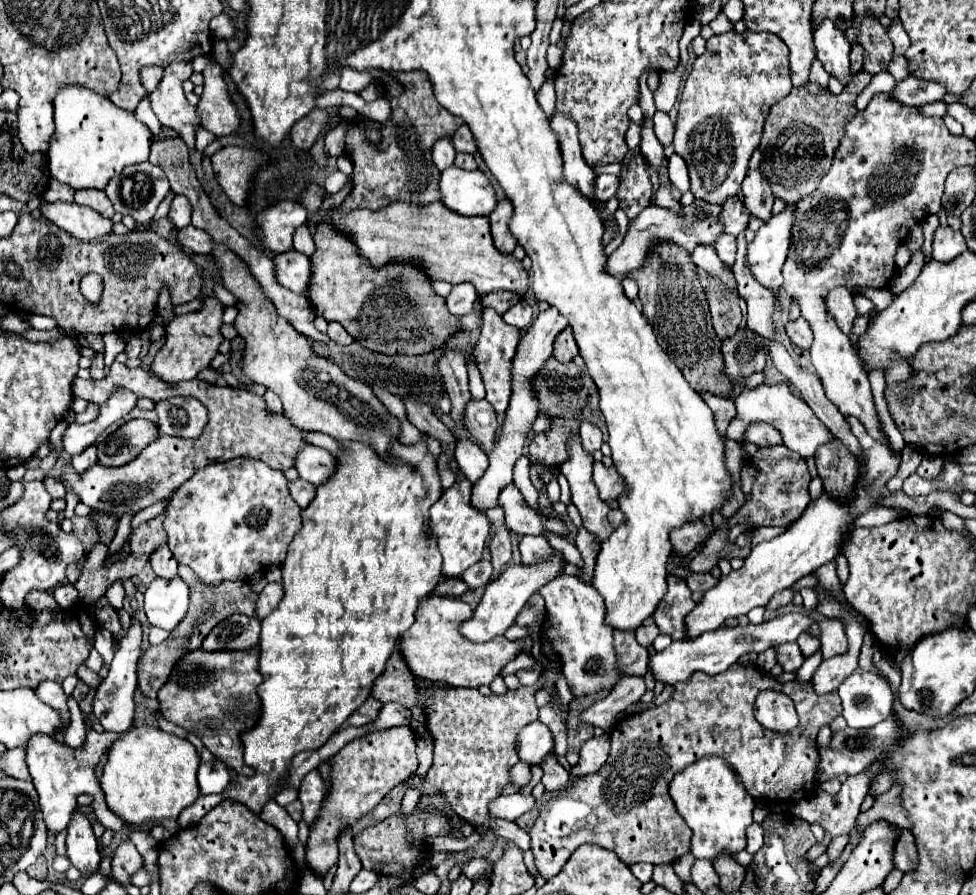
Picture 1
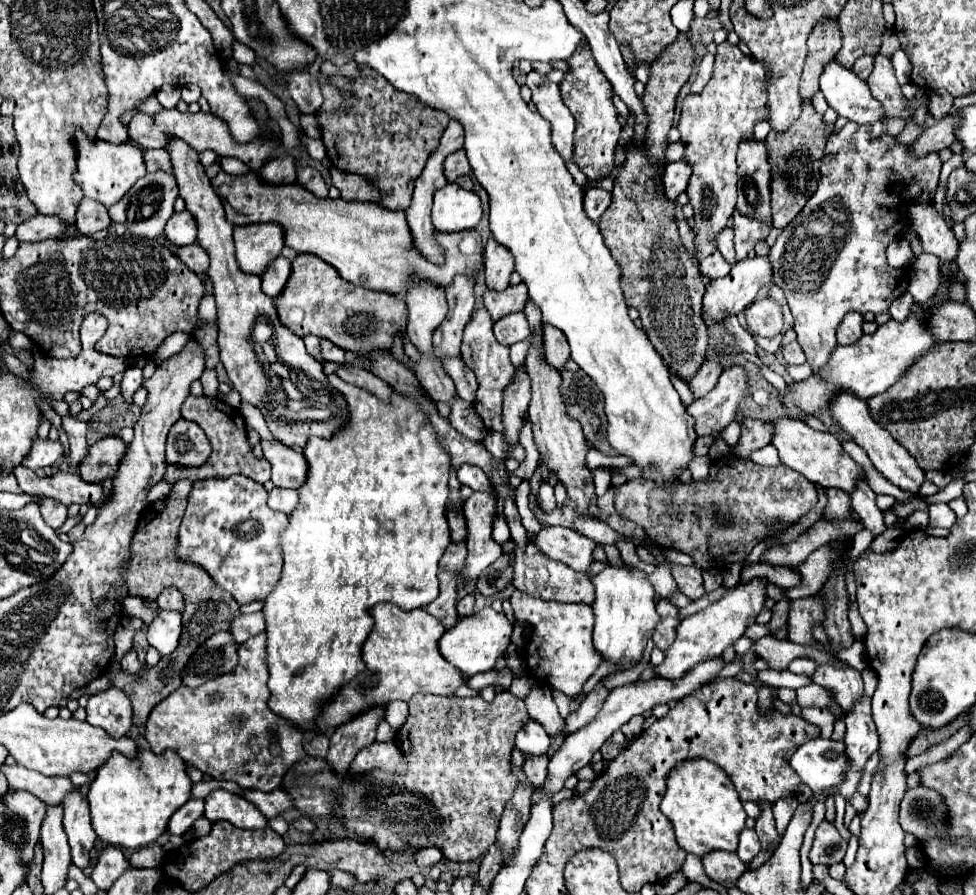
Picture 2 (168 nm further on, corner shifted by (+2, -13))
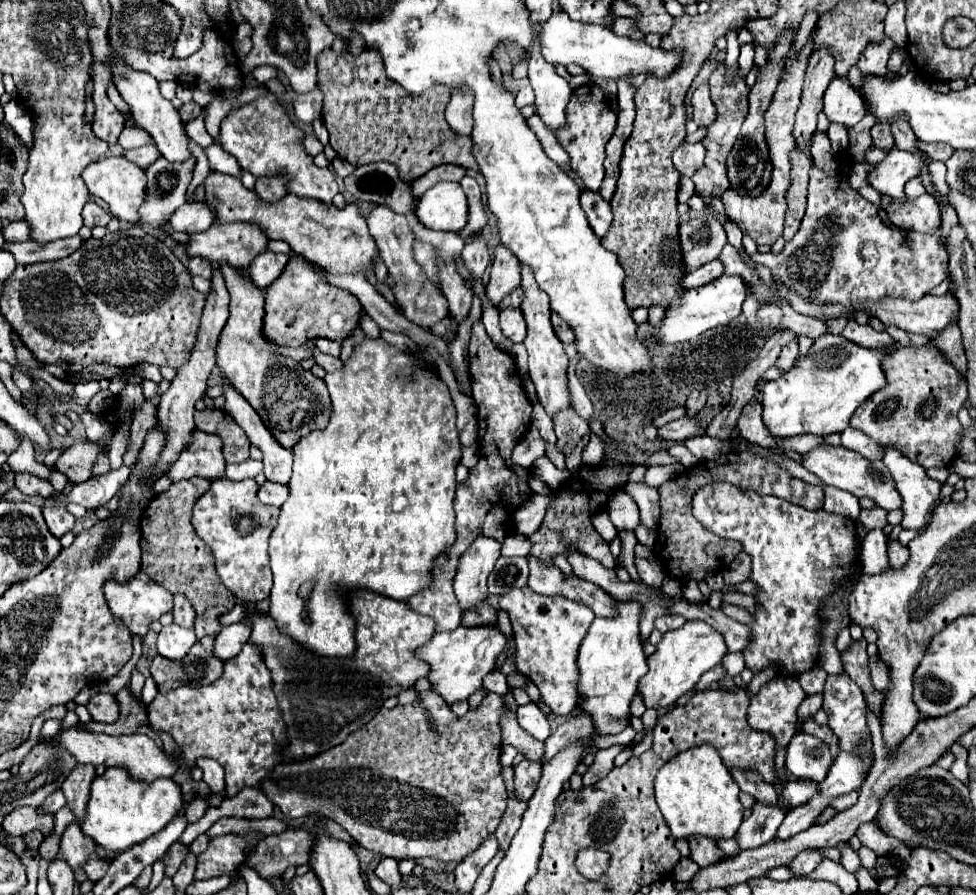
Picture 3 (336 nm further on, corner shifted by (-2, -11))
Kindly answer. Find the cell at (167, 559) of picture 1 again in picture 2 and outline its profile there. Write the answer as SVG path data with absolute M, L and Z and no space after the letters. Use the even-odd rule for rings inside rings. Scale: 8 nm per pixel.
M165 588L159 598L157 598L159 608L167 608L167 610L183 610L183 594L177 588Z

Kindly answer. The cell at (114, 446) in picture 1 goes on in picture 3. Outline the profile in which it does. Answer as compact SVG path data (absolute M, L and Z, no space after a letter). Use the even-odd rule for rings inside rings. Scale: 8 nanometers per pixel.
M75 442L69 446L59 460L55 462L55 470L63 472L73 484L89 480L91 464L101 456L101 448L95 442Z

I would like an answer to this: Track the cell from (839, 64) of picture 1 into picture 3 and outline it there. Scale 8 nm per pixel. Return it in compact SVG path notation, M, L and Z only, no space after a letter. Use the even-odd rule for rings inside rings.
M835 78L825 92L823 114L833 124L851 128L865 116L865 100L861 98L859 90L849 84L847 78Z

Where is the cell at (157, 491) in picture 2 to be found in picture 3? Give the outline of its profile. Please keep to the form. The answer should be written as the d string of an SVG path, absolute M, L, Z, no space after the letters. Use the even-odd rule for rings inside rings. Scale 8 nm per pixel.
M195 430L179 460L171 466L169 476L173 482L189 478L205 478L209 482L225 478L225 458L221 452L221 438Z

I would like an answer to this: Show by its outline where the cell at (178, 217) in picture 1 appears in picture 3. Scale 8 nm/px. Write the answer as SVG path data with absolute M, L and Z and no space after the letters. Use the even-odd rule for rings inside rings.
M183 204L173 216L171 216L171 226L179 232L193 234L193 232L203 232L215 222L213 212L207 204Z

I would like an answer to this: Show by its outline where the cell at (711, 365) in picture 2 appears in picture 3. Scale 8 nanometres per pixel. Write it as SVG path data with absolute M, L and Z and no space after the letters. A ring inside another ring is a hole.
M697 388L689 394L687 402L685 402L685 408L687 408L687 416L697 416L701 412L701 408L705 406L705 400L707 400L707 390L705 388Z

